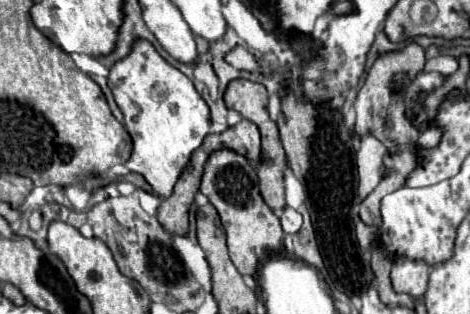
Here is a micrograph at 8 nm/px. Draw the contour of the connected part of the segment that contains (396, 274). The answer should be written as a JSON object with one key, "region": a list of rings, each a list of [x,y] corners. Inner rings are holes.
{"region":[[[399,256],[393,260],[391,280],[395,292],[407,292],[413,298],[423,298],[431,266],[425,260],[411,260]]]}

